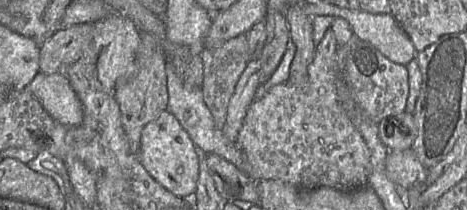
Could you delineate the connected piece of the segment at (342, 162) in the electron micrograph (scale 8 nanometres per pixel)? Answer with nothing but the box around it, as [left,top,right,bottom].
[236,28,372,191]

